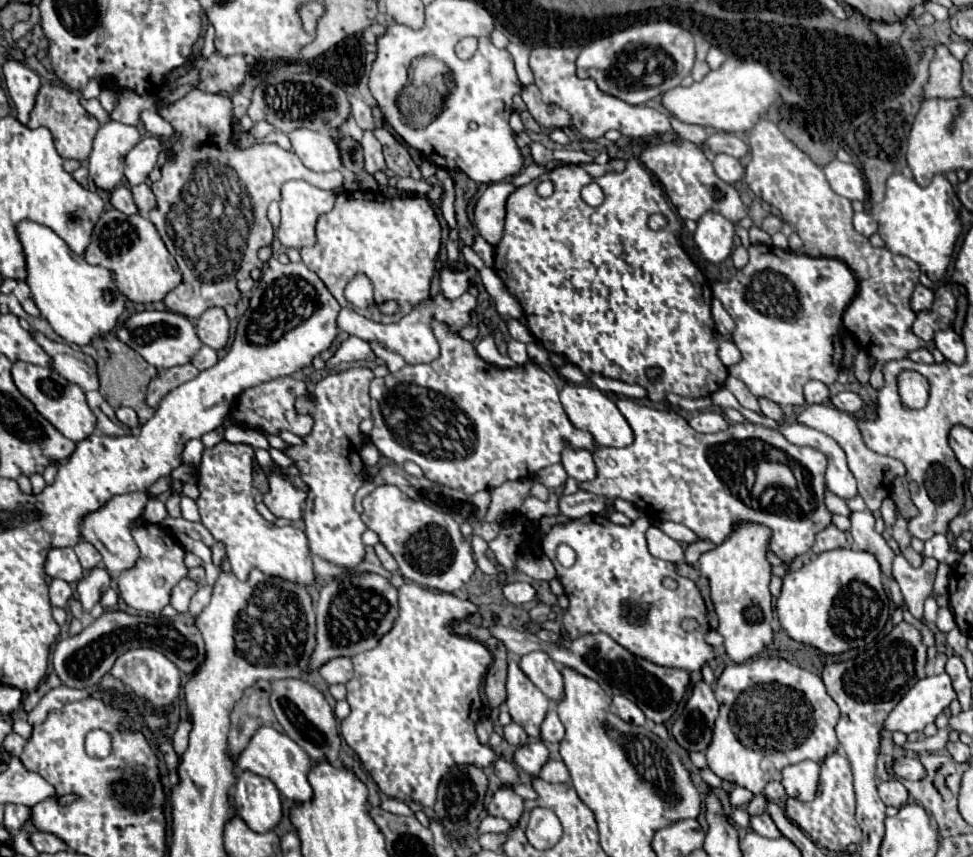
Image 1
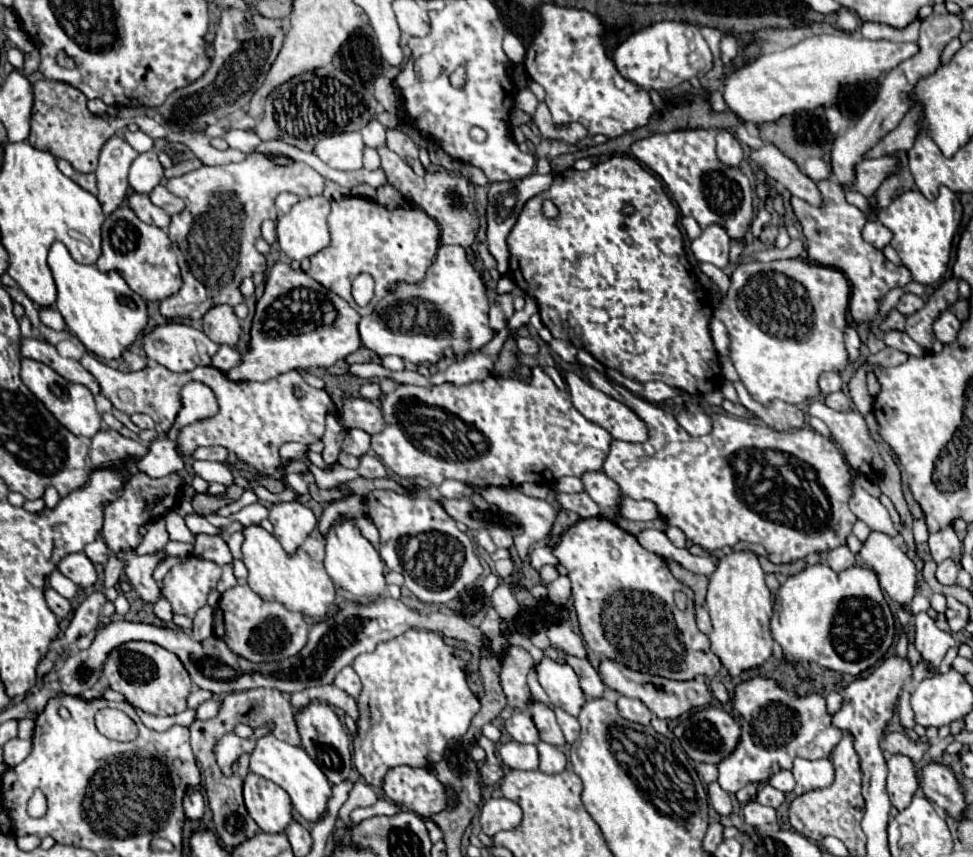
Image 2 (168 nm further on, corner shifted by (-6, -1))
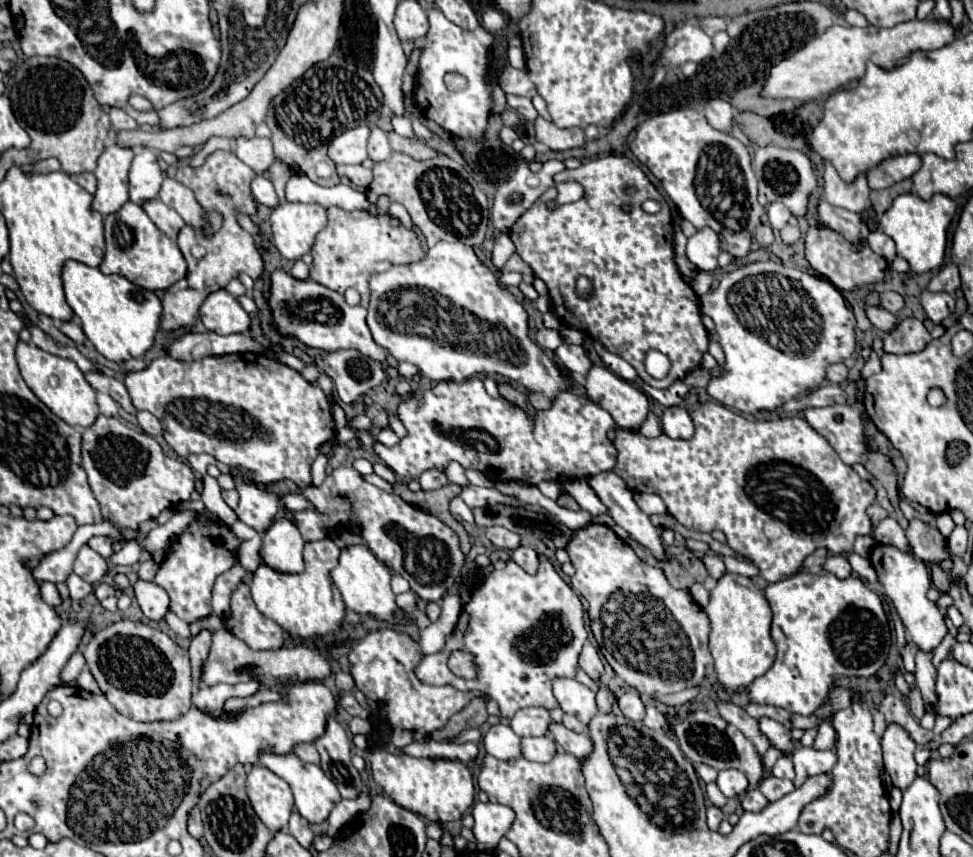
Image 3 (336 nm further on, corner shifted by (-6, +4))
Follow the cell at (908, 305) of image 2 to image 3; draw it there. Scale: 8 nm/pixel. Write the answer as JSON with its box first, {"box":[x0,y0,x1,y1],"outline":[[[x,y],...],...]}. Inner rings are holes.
{"box":[881,292,905,314],"outline":[[[883,292],[881,294],[881,306],[889,310],[891,314],[897,314],[905,306],[905,298],[897,292]]]}

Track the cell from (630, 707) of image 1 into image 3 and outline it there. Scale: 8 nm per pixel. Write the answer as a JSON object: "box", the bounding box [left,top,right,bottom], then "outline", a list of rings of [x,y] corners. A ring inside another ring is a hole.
{"box":[619,694,645,722],"outline":[[[623,694],[619,698],[619,708],[629,720],[639,722],[639,720],[645,718],[645,704],[639,698],[639,694]]]}

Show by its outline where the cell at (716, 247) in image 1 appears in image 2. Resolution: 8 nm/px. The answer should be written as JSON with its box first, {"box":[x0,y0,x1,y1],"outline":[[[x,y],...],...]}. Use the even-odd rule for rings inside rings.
{"box":[691,225,729,269],"outline":[[[709,225],[707,229],[703,229],[701,237],[691,243],[691,251],[697,261],[723,269],[729,265],[729,243],[729,235],[725,235],[723,227]]]}

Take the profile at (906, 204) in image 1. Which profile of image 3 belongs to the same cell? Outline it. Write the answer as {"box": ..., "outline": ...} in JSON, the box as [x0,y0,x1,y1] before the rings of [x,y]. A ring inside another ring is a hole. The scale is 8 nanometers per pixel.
{"box":[879,192,957,274],"outline":[[[913,192],[901,194],[893,200],[891,208],[881,216],[879,228],[891,236],[897,244],[897,254],[909,262],[909,274],[935,274],[943,266],[945,246],[947,246],[947,228],[957,210],[953,198],[945,194],[935,194],[931,200],[923,200]]]}

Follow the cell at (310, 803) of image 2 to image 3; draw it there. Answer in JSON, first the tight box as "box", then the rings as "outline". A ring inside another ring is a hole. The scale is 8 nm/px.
{"box":[259,750,341,824],"outline":[[[261,750],[259,764],[265,766],[265,768],[269,768],[271,772],[275,772],[277,776],[281,776],[289,784],[299,814],[305,820],[309,820],[311,824],[321,824],[323,820],[327,820],[327,816],[333,810],[333,806],[341,800],[337,786],[323,774],[323,770],[319,766],[315,766],[315,764],[303,764],[295,752],[273,754],[269,750]]]}

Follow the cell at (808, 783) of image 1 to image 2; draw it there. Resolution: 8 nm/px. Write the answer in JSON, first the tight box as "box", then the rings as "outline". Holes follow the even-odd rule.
{"box":[793,757,835,795],"outline":[[[797,757],[793,763],[793,775],[795,775],[795,795],[803,795],[817,787],[829,787],[835,779],[835,769],[829,759],[801,759]]]}

